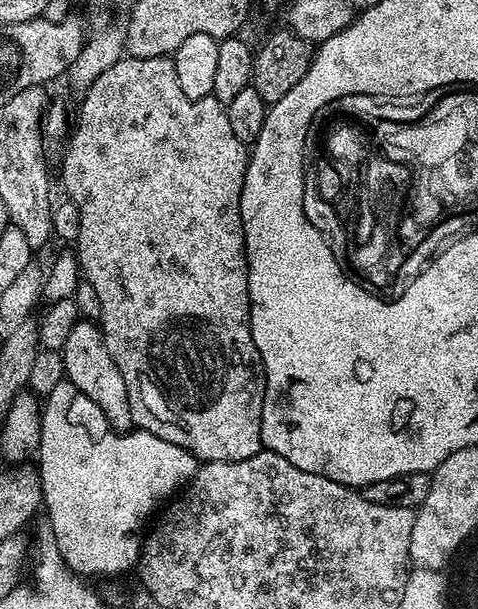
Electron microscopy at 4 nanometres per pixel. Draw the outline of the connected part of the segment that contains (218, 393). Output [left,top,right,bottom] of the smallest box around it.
[63,56,267,463]

